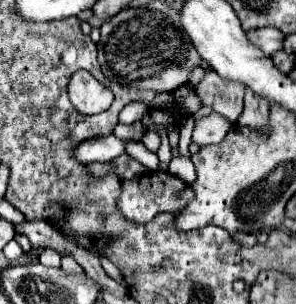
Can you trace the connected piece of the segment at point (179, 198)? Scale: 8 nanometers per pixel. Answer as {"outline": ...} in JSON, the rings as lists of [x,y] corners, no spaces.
{"outline":[[[150,171],[146,175],[134,177],[130,181],[122,183],[122,195],[120,195],[120,203],[118,209],[122,211],[122,215],[130,221],[136,223],[148,223],[154,215],[170,211],[170,213],[180,213],[180,209],[192,199],[192,189],[190,185],[186,185],[184,181],[180,181],[178,177],[166,173],[166,171]]]}

